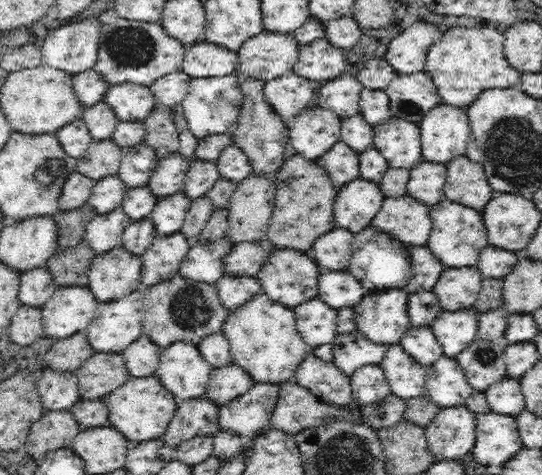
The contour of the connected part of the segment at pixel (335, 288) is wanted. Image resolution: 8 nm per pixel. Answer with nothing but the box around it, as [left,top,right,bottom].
[317,271,364,310]

